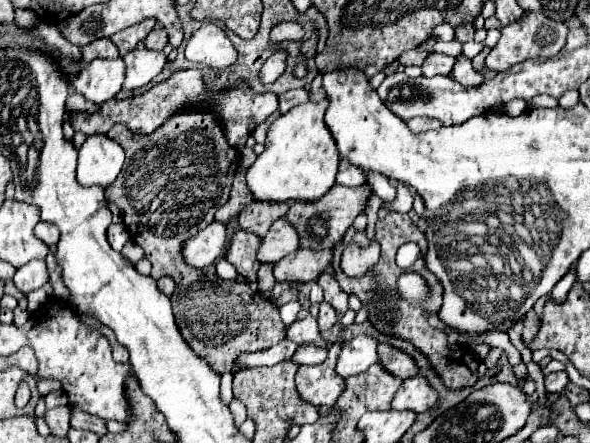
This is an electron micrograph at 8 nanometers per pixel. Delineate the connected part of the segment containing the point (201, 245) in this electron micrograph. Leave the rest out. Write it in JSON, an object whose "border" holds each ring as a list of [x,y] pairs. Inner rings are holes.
{"border":[[[213,221],[209,227],[199,231],[195,237],[191,237],[183,245],[183,257],[191,267],[203,269],[221,255],[223,245],[225,245],[225,235],[227,235],[227,225]]]}

